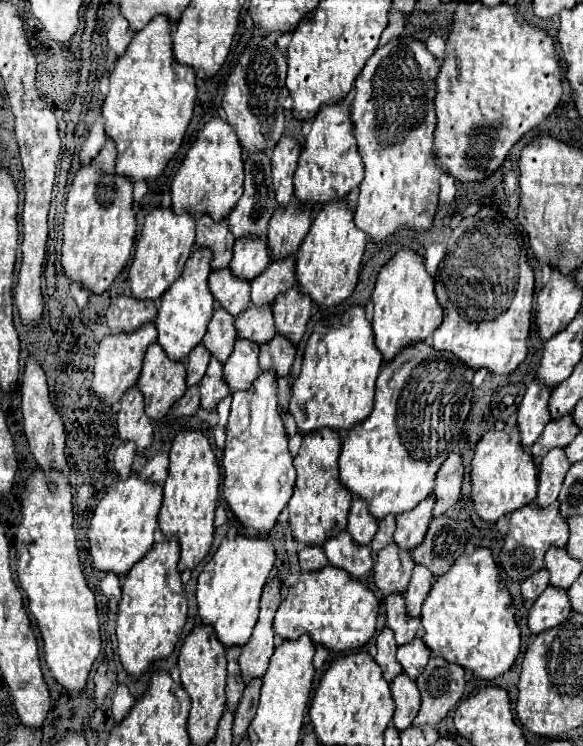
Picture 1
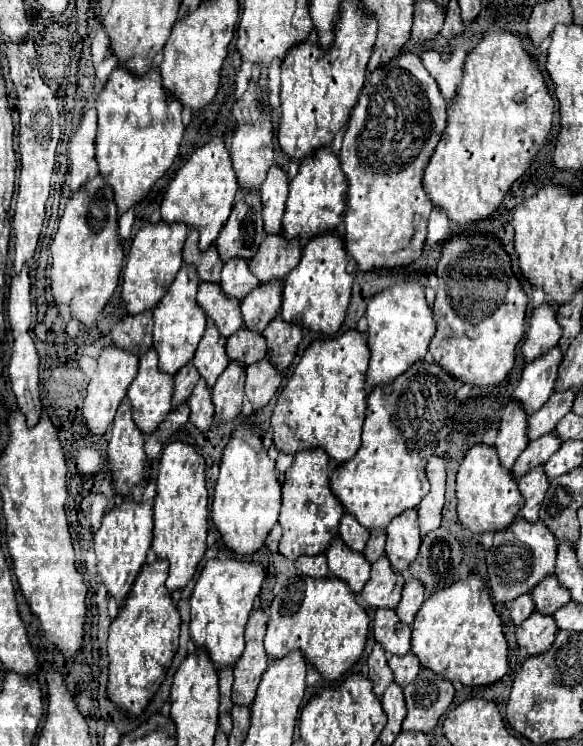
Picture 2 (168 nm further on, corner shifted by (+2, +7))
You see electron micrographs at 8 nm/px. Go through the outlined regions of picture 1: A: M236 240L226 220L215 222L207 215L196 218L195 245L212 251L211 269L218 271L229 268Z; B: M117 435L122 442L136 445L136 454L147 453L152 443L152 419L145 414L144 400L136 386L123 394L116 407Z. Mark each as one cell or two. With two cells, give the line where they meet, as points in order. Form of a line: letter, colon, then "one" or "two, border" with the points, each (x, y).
A: one
B: one

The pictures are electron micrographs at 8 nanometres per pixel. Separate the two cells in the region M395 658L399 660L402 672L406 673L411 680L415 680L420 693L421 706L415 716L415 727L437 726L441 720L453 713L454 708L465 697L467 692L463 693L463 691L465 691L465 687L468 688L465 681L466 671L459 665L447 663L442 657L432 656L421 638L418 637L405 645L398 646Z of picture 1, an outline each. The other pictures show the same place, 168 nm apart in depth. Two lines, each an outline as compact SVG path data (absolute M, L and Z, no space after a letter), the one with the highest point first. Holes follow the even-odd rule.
M419 637L405 645L398 646L395 654L402 672L406 673L411 680L417 680L431 657L431 651L427 650L423 640Z
M432 656L429 658L425 670L423 670L423 673L415 680L421 700L419 712L414 720L415 727L422 725L437 726L441 720L453 713L454 708L458 706L460 700L462 700L467 693L463 693L465 687L468 688L468 684L466 684L465 681L465 672L463 667L454 665L454 663L447 663L442 657Z

